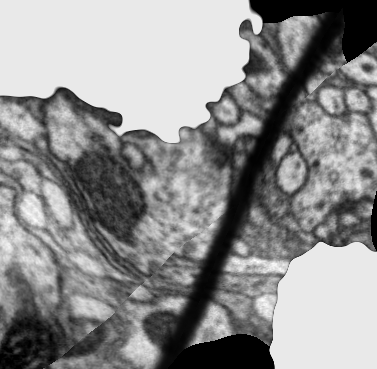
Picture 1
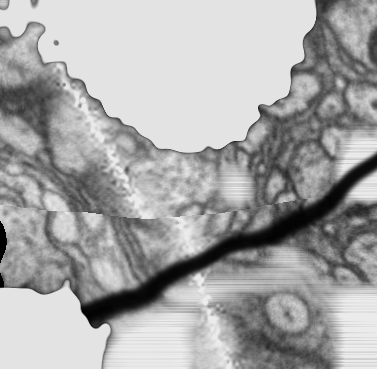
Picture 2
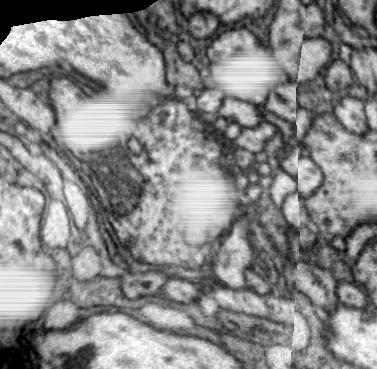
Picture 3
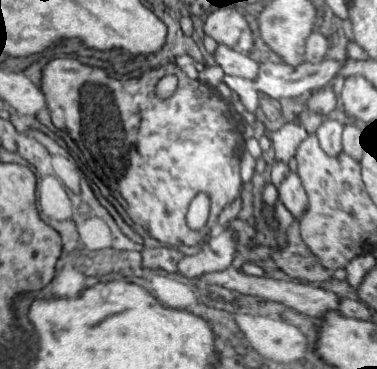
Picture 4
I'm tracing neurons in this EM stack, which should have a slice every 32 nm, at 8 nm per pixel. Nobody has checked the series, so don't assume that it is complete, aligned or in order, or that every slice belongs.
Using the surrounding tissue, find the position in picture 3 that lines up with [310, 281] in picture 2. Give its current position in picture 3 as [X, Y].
[316, 300]

